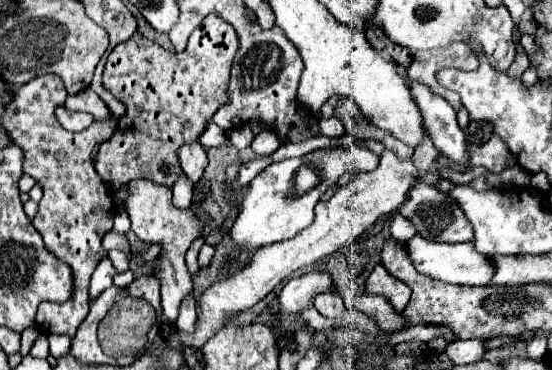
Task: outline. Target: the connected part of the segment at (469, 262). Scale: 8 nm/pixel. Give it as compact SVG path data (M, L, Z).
M415 234L411 240L405 242L411 260L415 262L415 268L421 274L427 274L431 278L437 278L441 282L449 282L449 284L467 284L467 286L487 286L497 268L495 264L489 260L489 256L481 254L475 250L473 242L465 242L465 244L445 244L445 242L429 242L425 238L421 238L419 234Z

